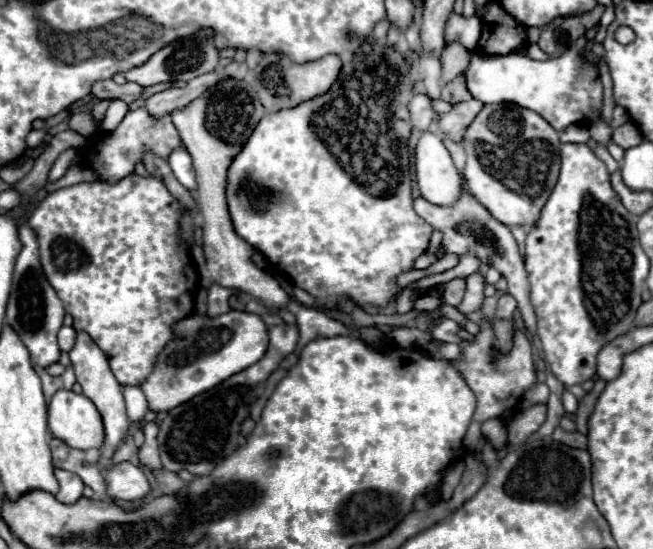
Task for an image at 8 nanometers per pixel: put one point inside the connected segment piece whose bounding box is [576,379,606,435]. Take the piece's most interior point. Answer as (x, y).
(586, 406)

